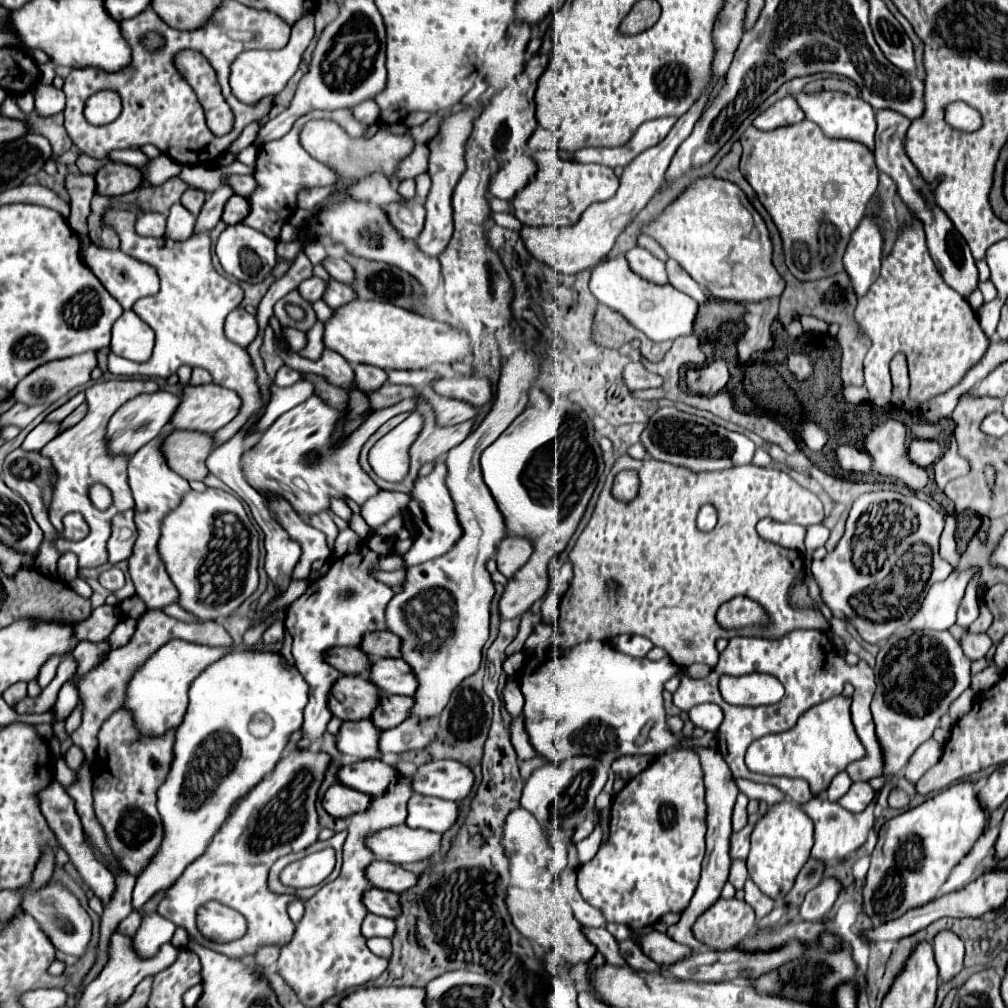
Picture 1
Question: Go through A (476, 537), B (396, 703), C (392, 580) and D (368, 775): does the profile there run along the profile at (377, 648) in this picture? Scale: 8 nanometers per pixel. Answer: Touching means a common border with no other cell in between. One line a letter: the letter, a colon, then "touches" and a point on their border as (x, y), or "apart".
A: touches (400, 641)
B: apart
C: apart
D: apart

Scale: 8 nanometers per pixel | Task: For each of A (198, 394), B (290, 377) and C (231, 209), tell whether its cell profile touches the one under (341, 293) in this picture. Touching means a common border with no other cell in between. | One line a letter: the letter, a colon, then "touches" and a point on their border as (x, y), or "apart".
A: apart
B: apart
C: apart

